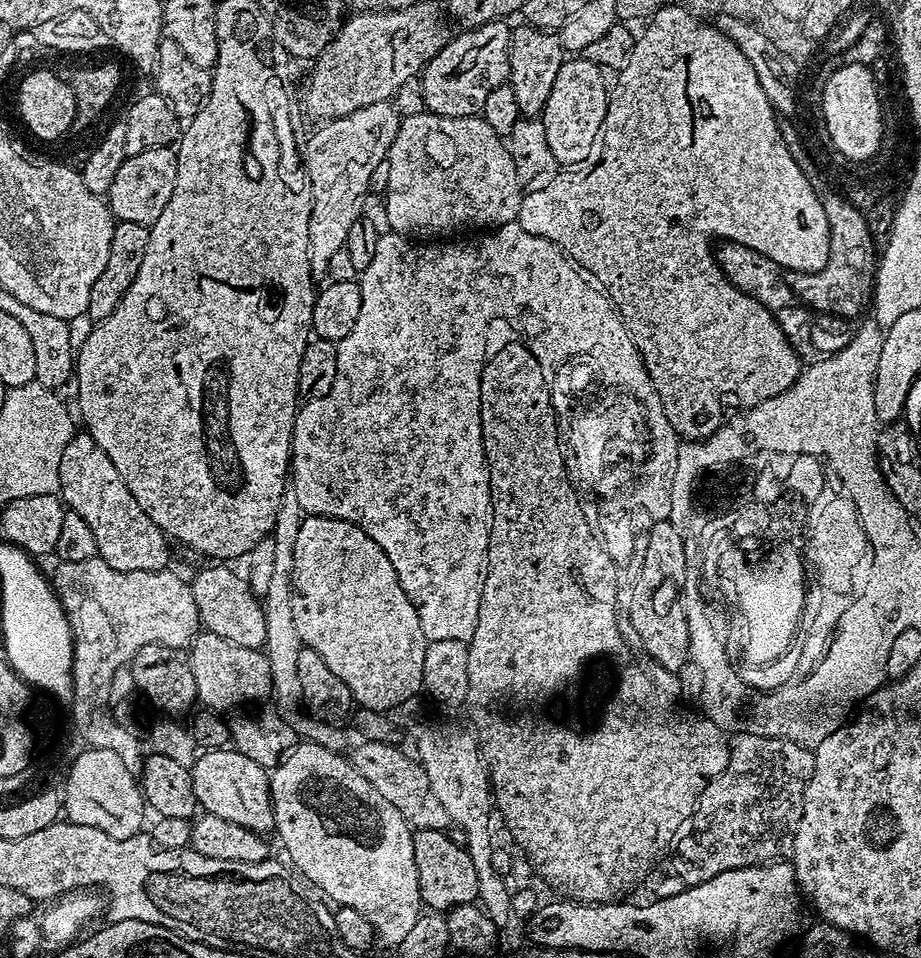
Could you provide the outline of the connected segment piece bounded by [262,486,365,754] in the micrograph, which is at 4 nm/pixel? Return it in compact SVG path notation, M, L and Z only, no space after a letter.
M291 486L285 487L284 497L278 506L278 514L270 533L274 542L274 571L270 577L270 586L266 586L266 594L262 597L264 617L266 618L266 642L262 651L270 662L271 699L276 700L274 710L277 714L293 728L297 737L313 744L320 744L323 748L329 748L331 752L340 754L345 750L355 748L357 744L365 743L363 734L355 726L323 724L320 720L309 716L302 707L302 688L298 683L298 654L302 645L298 630L294 626L292 567L294 566L294 541L298 538L301 519L302 513L298 494L294 494Z

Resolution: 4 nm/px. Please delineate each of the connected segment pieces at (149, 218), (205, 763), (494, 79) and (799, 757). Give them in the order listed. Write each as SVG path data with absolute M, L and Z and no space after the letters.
M171 147L151 148L142 150L142 154L125 156L122 166L118 166L118 172L114 174L114 180L110 182L110 190L106 194L106 203L112 209L113 217L117 221L138 222L151 225L166 210L166 202L170 202L170 194L174 194L176 185L176 153Z
M217 748L197 755L190 771L197 805L207 815L226 818L226 822L234 822L251 832L268 834L273 831L276 816L272 812L270 776L258 762L241 752Z
M501 18L485 24L476 24L469 32L456 37L453 35L445 43L443 50L425 66L418 77L427 111L433 112L435 116L480 116L483 113L486 97L510 80L508 58L512 51L512 28L508 23L507 19Z
M737 732L731 739L732 745L726 748L728 761L722 774L711 777L705 783L692 817L682 822L676 831L670 852L671 871L686 886L701 884L718 874L726 874L726 870L753 868L755 864L775 861L779 857L776 855L780 852L780 843L783 840L785 843L786 837L793 831L804 805L804 791L814 770L814 755L809 749L789 740L745 732Z

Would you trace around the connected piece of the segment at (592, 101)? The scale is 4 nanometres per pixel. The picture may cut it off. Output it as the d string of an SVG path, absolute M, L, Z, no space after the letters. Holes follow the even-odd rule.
M583 58L565 59L558 78L542 113L542 123L546 130L546 142L554 150L554 158L560 166L580 166L593 152L604 130L604 119L608 109L609 85L604 85L605 73L597 64ZM596 144L596 145L595 145Z

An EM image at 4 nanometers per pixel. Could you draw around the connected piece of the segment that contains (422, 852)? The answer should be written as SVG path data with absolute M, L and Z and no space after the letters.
M416 830L412 834L420 899L425 909L436 914L447 914L458 906L471 904L479 894L479 878L470 854L463 843L455 844L448 835L447 831L438 830Z

